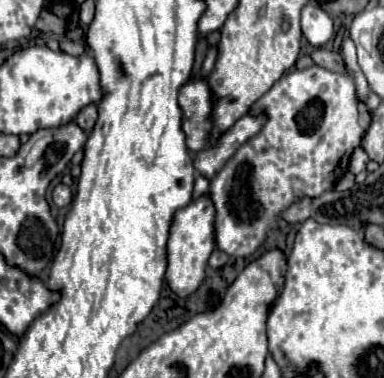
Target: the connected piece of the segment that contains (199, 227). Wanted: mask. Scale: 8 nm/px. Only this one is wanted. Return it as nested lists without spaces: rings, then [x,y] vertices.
[[[207,195],[191,201],[185,209],[175,213],[175,221],[171,221],[171,237],[167,239],[167,285],[177,297],[189,297],[197,291],[205,277],[207,259],[215,249],[215,207]]]

